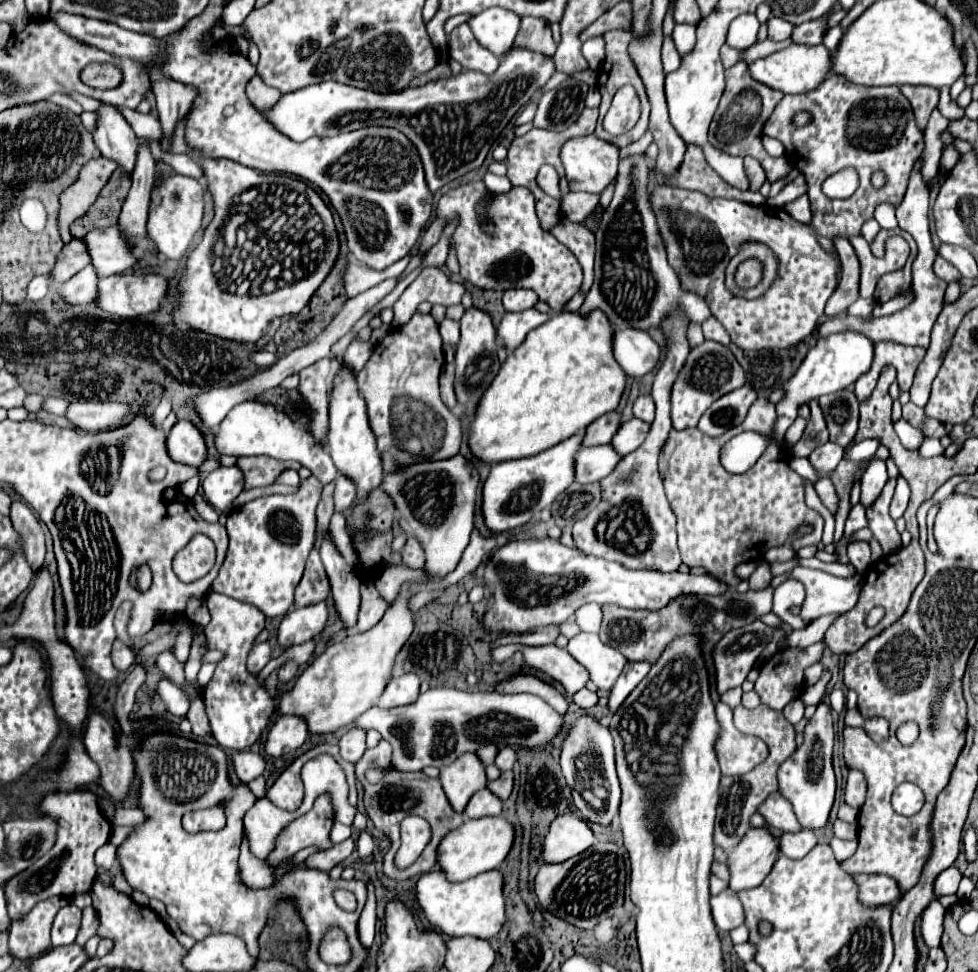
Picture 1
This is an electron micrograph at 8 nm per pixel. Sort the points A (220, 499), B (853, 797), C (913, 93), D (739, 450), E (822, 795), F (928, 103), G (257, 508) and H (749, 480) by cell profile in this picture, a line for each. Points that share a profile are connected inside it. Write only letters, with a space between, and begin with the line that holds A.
A
B
C F
D
E
G
H

